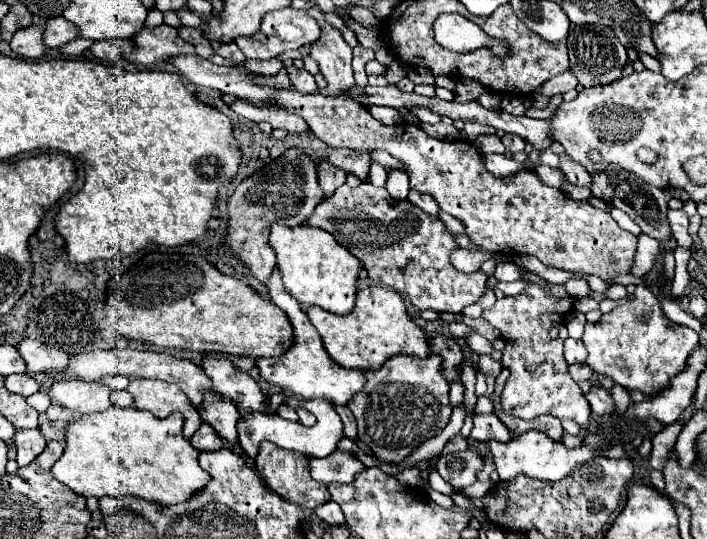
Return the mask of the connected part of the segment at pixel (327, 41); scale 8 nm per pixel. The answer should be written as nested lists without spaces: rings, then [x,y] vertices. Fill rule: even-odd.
[[[311,1],[311,7],[305,9],[309,17],[319,21],[321,39],[311,45],[309,55],[319,63],[321,73],[327,79],[325,93],[343,95],[349,87],[355,85],[353,67],[351,67],[351,47],[345,43],[339,29],[325,21],[325,13]]]

